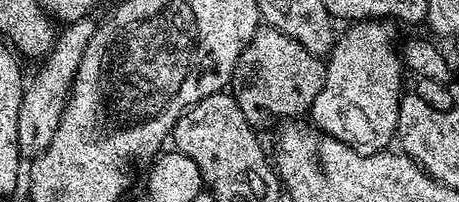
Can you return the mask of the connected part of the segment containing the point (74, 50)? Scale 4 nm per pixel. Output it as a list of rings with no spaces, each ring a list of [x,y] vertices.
[[[92,19],[68,21],[65,28],[56,35],[49,53],[40,61],[33,81],[24,85],[19,106],[19,122],[17,123],[17,150],[22,157],[32,158],[44,152],[45,148],[55,136],[55,130],[61,121],[65,109],[65,101],[73,91],[73,79],[79,70],[79,62],[89,45],[95,31]]]

